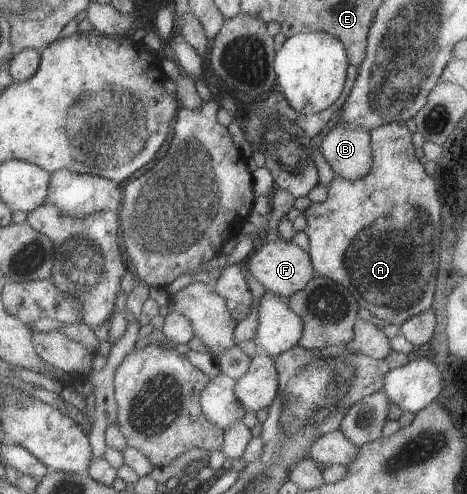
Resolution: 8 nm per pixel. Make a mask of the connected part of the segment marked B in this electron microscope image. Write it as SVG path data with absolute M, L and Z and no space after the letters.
M338 121L326 135L319 136L322 142L318 150L335 175L356 181L369 172L373 153L368 131Z

